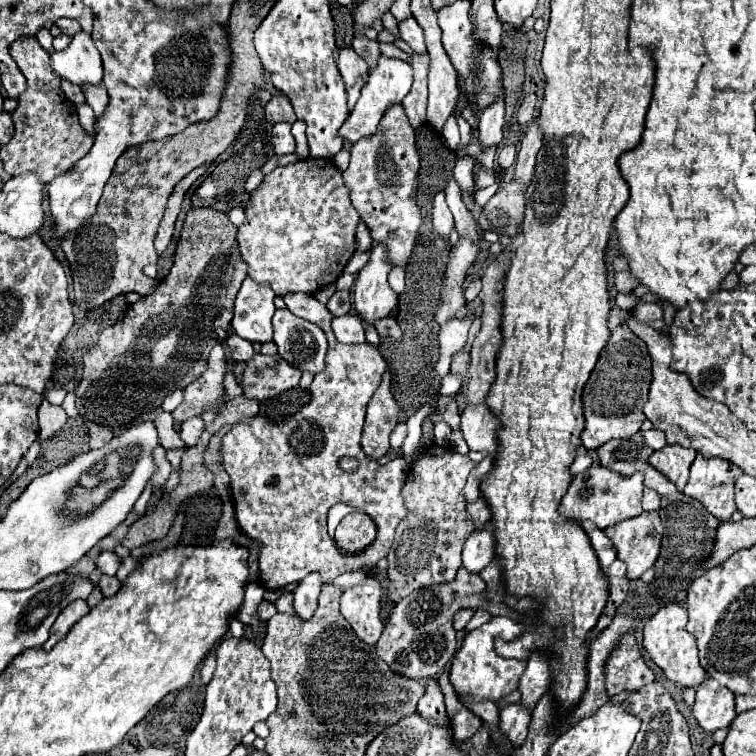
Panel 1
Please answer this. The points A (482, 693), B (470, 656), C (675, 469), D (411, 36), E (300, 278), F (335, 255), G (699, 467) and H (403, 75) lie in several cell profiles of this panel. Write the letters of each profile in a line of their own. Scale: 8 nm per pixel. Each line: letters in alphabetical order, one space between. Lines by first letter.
A B
C
D
E F
G
H

